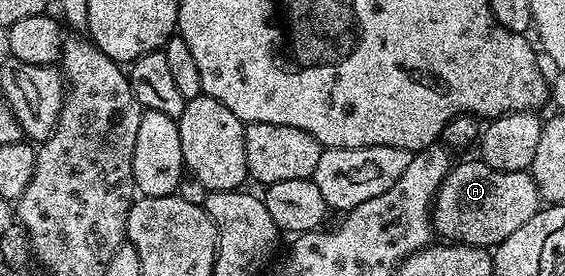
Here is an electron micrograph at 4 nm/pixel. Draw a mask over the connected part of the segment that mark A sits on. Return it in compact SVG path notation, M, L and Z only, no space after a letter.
M461 162L450 169L433 198L433 229L442 239L463 246L496 248L511 232L523 228L543 205L539 188L529 170L503 172L485 162Z

